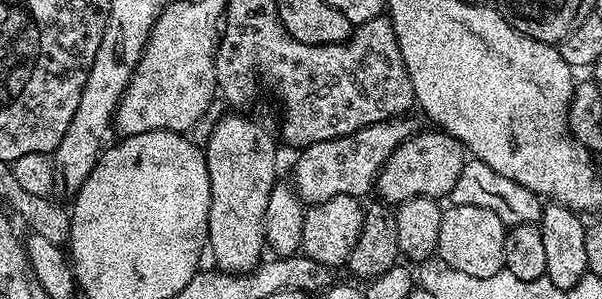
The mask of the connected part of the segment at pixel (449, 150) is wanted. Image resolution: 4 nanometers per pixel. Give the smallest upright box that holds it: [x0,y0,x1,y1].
[374,132,466,203]

